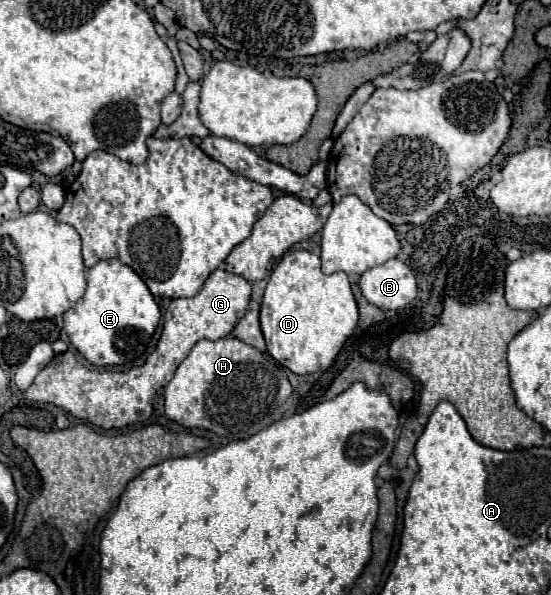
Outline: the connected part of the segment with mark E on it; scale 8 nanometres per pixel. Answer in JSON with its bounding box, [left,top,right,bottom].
[64,258,160,366]

